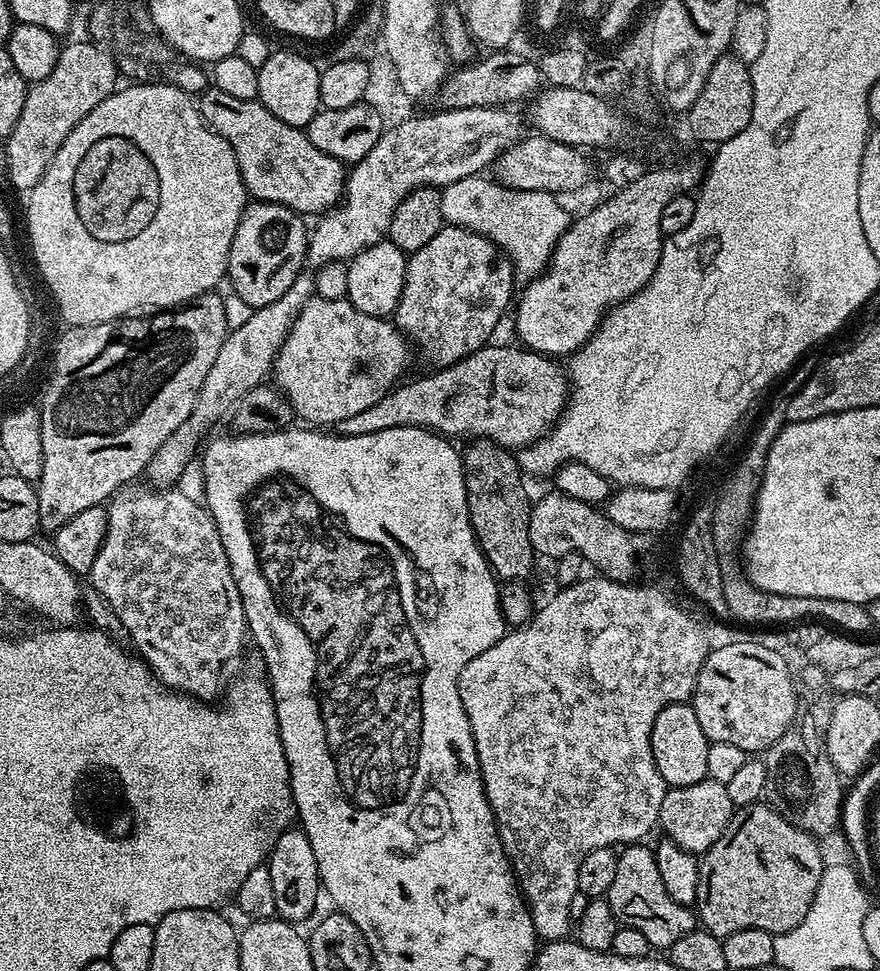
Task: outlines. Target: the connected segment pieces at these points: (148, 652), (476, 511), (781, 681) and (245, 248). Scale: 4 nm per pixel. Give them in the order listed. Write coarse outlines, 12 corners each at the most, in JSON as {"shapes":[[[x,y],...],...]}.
{"shapes":[[[176,486],[107,505],[90,581],[174,692],[249,635],[214,518]],[[476,438],[462,459],[468,520],[501,581],[538,556],[520,461]],[[713,647],[692,709],[710,742],[763,753],[796,718],[787,657]],[[252,202],[234,230],[227,283],[255,310],[305,271],[309,229]]]}

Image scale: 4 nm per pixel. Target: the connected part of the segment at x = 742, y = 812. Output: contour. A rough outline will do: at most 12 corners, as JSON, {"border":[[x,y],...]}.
{"border":[[737,807],[699,857],[699,927],[794,930],[818,894],[817,837]]}

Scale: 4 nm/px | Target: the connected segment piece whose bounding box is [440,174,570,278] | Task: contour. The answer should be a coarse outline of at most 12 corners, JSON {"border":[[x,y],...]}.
{"border":[[487,175],[441,191],[445,225],[490,238],[520,278],[547,269],[570,215]]}

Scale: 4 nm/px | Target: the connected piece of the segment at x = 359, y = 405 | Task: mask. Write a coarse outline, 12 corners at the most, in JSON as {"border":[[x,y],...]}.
{"border":[[313,298],[274,384],[334,426],[396,387],[409,341],[347,298]]}

